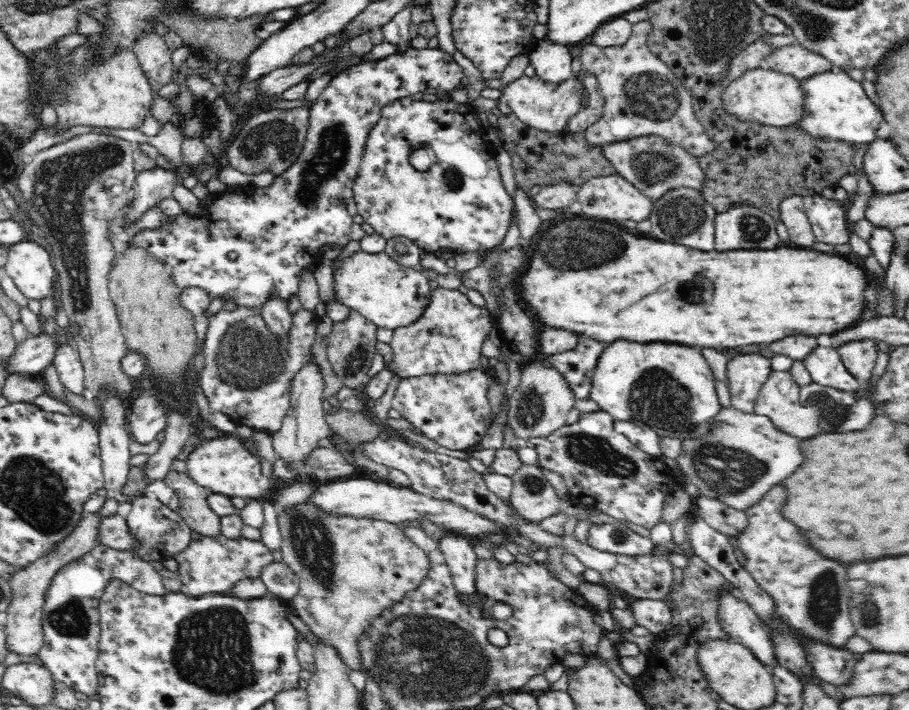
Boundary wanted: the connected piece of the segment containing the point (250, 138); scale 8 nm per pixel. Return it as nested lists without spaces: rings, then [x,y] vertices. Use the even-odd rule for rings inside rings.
[[[306,108],[258,112],[248,118],[248,122],[226,148],[229,165],[242,174],[257,175],[259,172],[272,171],[278,176],[300,156],[308,128],[309,110]]]

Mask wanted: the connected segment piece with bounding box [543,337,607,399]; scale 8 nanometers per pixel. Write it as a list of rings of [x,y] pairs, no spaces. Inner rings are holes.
[[[579,337],[579,343],[573,349],[544,357],[543,360],[558,367],[558,371],[566,376],[576,398],[588,399],[597,360],[606,347],[607,344],[597,340]]]

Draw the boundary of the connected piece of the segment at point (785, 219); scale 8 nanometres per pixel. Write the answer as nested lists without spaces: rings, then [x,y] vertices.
[[[797,194],[786,197],[779,204],[780,221],[786,225],[790,245],[810,249],[817,240],[801,200]]]

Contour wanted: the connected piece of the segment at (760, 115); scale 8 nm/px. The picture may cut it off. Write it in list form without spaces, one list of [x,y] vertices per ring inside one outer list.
[[[756,67],[724,86],[725,110],[739,118],[775,127],[802,124],[807,114],[806,90],[802,80],[777,69]]]

